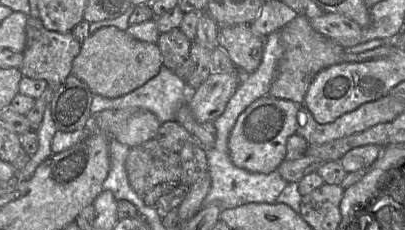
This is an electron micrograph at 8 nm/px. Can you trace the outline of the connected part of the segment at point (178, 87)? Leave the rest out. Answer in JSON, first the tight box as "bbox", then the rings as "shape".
{"bbox":[91,66,194,124],"shape":[[[162,66],[160,72],[146,82],[141,87],[133,90],[132,92],[117,98],[106,98],[101,95],[94,95],[91,104],[92,114],[102,112],[104,110],[118,110],[126,108],[141,108],[152,112],[162,124],[167,121],[173,121],[177,111],[184,104],[189,104],[194,94],[192,87],[184,80],[178,77],[168,68]]]}

